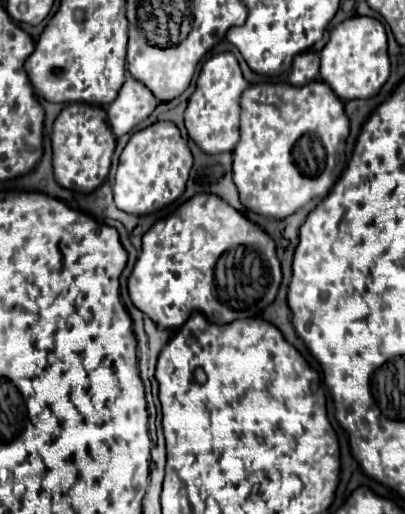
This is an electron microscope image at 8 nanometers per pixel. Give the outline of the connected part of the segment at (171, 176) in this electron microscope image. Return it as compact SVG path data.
M159 121L137 131L131 135L119 159L113 185L115 205L121 211L133 215L147 215L159 211L169 203L173 203L177 197L181 197L191 167L193 167L193 155L175 123Z

